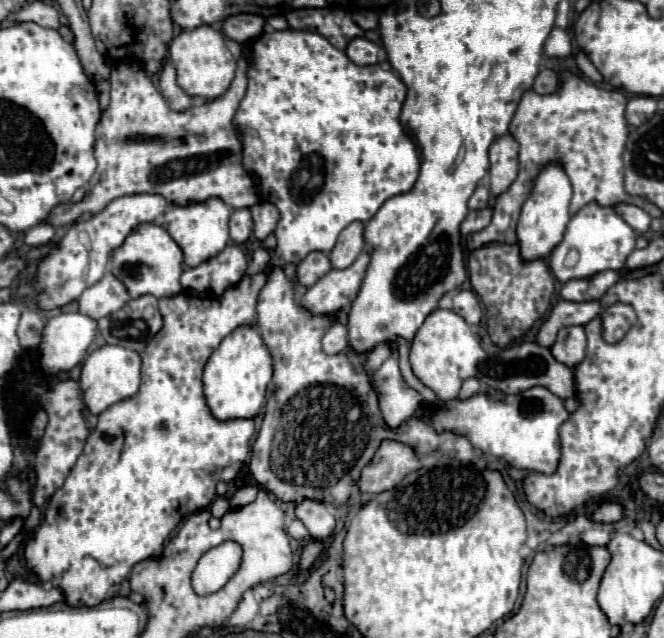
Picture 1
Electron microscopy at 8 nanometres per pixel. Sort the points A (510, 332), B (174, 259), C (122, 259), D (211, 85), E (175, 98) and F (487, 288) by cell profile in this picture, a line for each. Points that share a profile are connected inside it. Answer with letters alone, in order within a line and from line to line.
A F
B C
D
E

